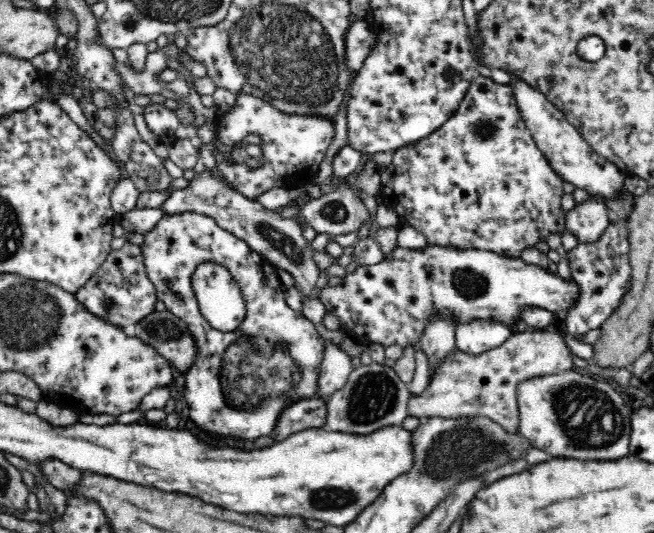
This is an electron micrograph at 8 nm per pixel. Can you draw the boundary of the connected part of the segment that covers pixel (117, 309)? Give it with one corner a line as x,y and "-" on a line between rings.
126,241
121,248
113,250
106,262
75,292
78,302
95,316
114,327
126,328
155,312
158,302
154,283
148,278
142,249
139,245

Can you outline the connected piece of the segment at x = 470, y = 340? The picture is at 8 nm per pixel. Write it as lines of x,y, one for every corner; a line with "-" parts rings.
470,320
456,328
455,347
467,354
482,354
501,346
514,331
500,322

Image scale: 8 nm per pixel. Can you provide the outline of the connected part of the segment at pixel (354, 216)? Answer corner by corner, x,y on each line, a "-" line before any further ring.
339,185
337,188
328,194
324,194
319,198
312,199
305,204
300,205
300,212
317,234
350,234
357,232
363,222
369,218
368,209
360,200
356,192
347,186

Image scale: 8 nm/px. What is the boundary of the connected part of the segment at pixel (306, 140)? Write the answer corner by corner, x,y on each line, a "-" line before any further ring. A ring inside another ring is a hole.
238,94
232,110
221,114
219,123
214,123
213,128
214,133
218,128
219,136
212,152
216,160
214,171
229,184
229,188
253,201
272,188
302,186
310,181
334,140
334,124
330,123
330,119
318,118
318,115
283,114
272,104
250,94
-
248,134
258,134
262,139
262,164
257,168
240,164
242,157
235,153
236,142

